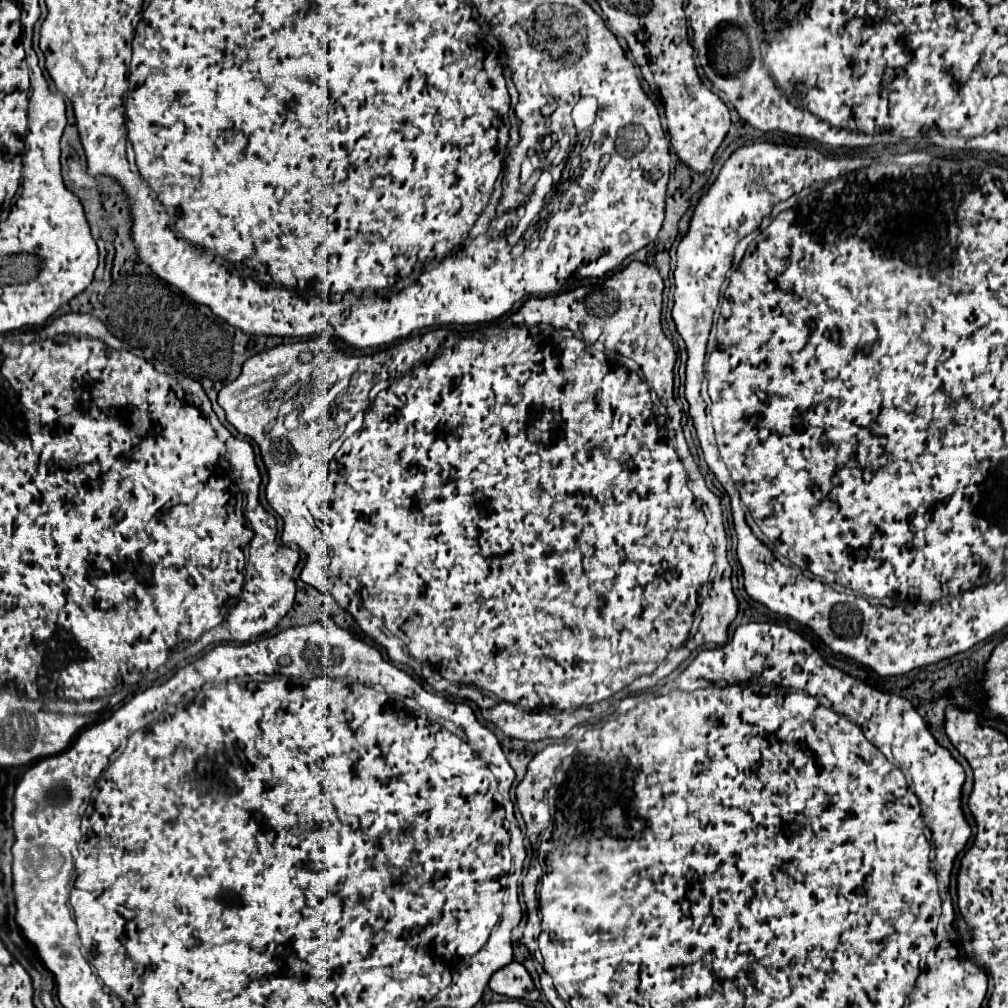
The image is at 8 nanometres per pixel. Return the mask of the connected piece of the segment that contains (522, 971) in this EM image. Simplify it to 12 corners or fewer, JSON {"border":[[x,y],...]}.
{"border":[[521,963],[493,973],[491,991],[537,1001],[539,991]]}

